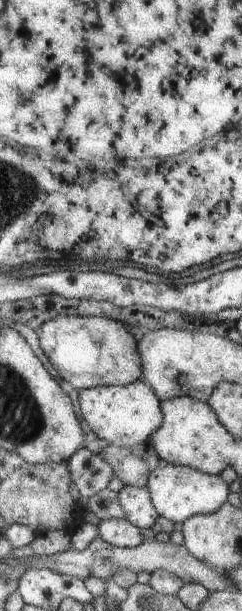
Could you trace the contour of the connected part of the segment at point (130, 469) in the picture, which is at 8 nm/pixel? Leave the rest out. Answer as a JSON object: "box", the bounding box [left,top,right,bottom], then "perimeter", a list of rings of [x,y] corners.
{"box":[97,439,162,488],"perimeter":[[[148,439],[127,448],[108,444],[97,454],[110,465],[113,477],[137,488],[147,485],[150,471],[162,462]]]}

